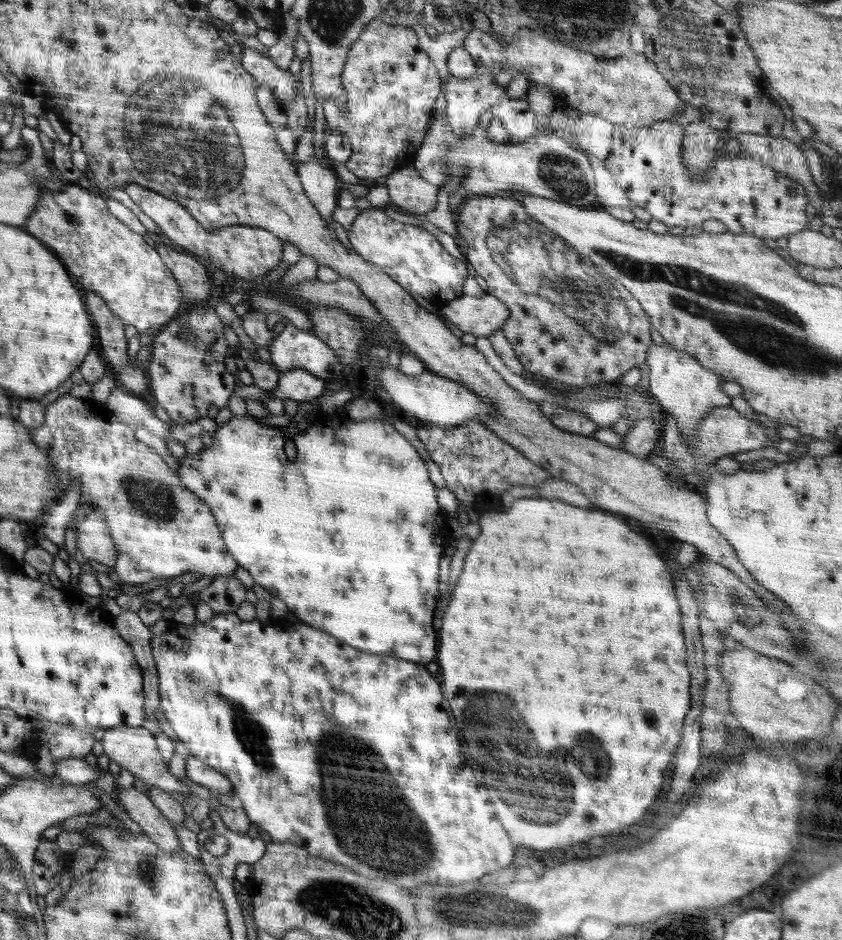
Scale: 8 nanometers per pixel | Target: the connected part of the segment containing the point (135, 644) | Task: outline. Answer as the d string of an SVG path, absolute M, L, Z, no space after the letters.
M122 609L122 613L115 617L116 628L120 638L124 638L130 645L133 655L136 656L136 662L141 668L144 676L144 686L146 686L146 704L144 710L148 714L148 719L155 720L159 708L159 678L157 666L151 653L151 636L148 627L142 622L138 614L130 610Z

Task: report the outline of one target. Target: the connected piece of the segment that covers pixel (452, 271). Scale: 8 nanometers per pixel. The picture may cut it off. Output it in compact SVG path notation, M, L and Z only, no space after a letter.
M392 201L364 209L348 231L348 241L358 255L392 277L408 295L419 295L427 301L443 305L463 296L462 283L471 274L469 264L450 256L428 230L405 224L386 215L386 210L403 210Z

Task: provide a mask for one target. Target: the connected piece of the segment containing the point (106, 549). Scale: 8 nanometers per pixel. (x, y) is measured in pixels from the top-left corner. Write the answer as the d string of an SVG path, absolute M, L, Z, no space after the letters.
M88 514L86 520L81 523L77 550L89 560L112 568L115 566L119 554L102 514Z

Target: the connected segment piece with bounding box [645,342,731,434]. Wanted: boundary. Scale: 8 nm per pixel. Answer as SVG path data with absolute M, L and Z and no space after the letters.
M653 342L649 346L645 364L650 369L650 383L648 386L650 389L648 395L655 401L657 409L666 415L671 414L675 416L676 424L679 424L683 434L691 434L695 430L698 421L707 415L706 411L708 411L708 408L714 406L730 406L731 396L724 394L719 387L724 379L704 369L693 356L680 350L675 350L672 344L665 342L662 345L655 345Z

